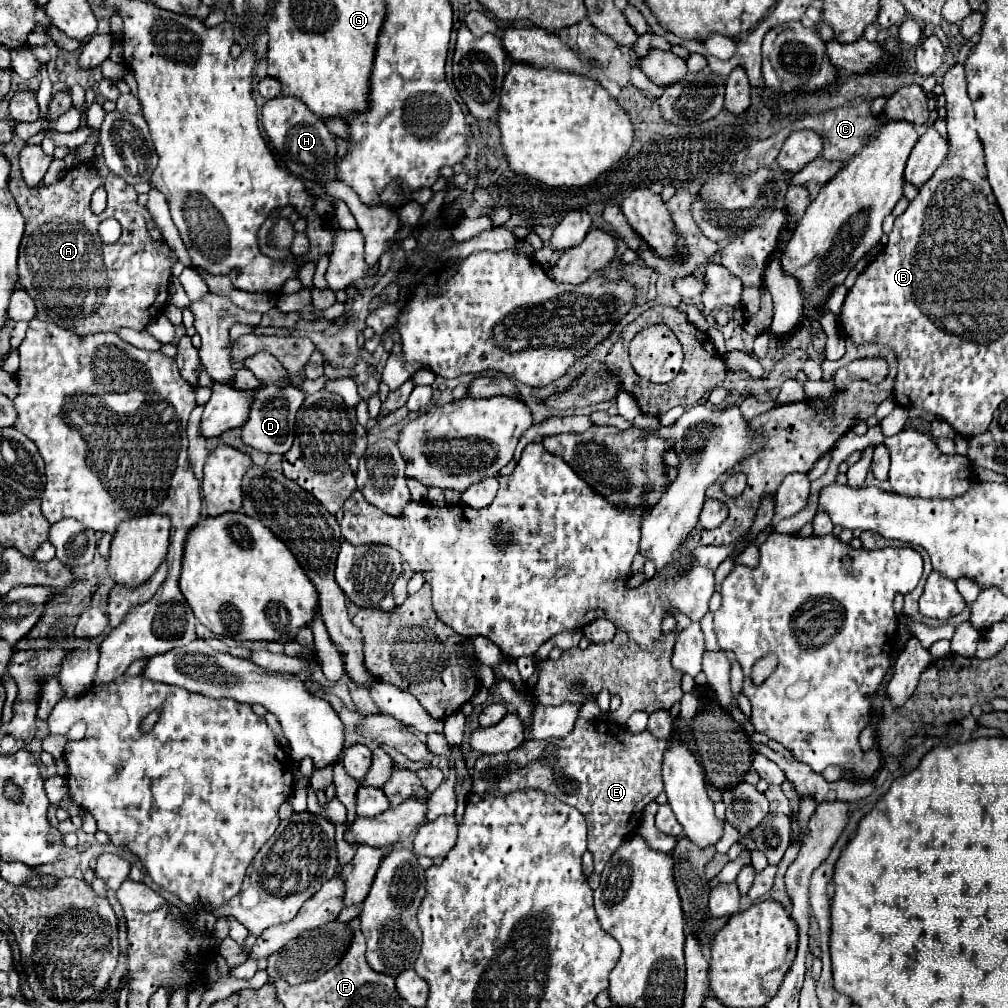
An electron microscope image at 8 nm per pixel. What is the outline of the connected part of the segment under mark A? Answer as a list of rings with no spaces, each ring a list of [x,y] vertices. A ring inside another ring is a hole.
[[[76,163],[62,179],[52,185],[28,187],[22,175],[16,175],[8,181],[8,189],[14,195],[20,213],[26,219],[24,237],[20,243],[18,255],[18,275],[20,285],[26,293],[36,301],[38,319],[56,323],[58,327],[72,329],[78,335],[96,333],[96,331],[118,331],[120,327],[130,327],[134,331],[144,331],[146,325],[164,313],[168,303],[168,289],[172,283],[172,263],[176,261],[176,253],[166,243],[160,227],[154,223],[148,207],[138,205],[138,193],[132,185],[128,185],[122,177],[108,173],[100,177],[98,167],[94,163]],[[104,187],[108,193],[108,207],[104,213],[94,215],[90,209],[92,193]],[[114,217],[122,225],[120,241],[106,245],[98,237],[100,221]],[[82,279],[84,287],[76,287],[76,281]]]

